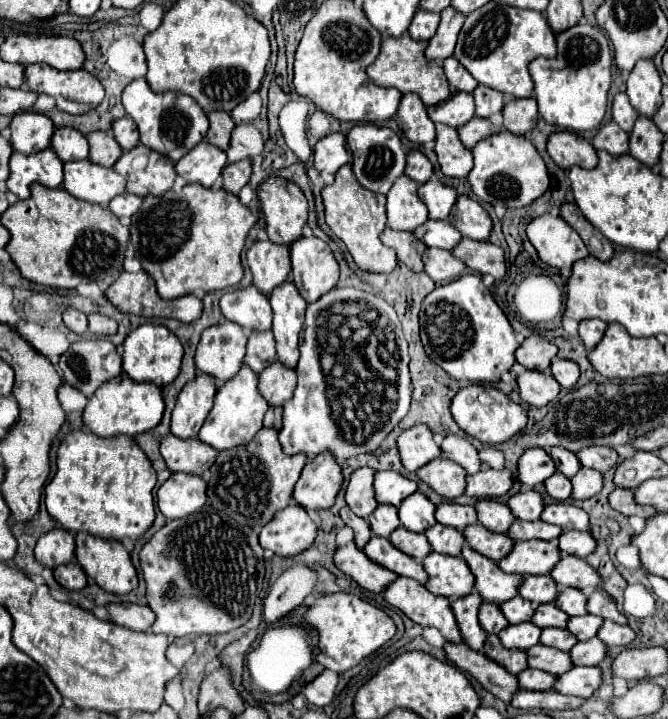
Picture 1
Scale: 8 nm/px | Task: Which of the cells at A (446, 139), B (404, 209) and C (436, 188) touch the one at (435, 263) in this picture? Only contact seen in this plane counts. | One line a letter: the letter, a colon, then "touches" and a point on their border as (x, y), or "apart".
A: apart
B: apart
C: apart

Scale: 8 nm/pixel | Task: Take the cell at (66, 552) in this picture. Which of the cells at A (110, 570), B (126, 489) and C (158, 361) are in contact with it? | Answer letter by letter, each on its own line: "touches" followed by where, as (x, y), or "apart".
A: touches (74, 547)
B: touches (66, 529)
C: apart

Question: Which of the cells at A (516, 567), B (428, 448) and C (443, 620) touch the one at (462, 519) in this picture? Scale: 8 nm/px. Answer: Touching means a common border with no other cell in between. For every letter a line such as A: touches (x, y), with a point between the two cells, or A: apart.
A: apart
B: apart
C: apart

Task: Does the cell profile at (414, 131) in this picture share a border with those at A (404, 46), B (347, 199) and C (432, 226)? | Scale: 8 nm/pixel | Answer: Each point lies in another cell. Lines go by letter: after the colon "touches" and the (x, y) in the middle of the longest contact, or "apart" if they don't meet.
A: touches (417, 95)
B: apart
C: apart

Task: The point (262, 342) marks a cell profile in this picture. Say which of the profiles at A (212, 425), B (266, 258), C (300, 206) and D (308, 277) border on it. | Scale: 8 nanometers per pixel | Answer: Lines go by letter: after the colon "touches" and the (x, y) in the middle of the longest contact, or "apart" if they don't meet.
A: touches (251, 368)
B: apart
C: apart
D: apart

